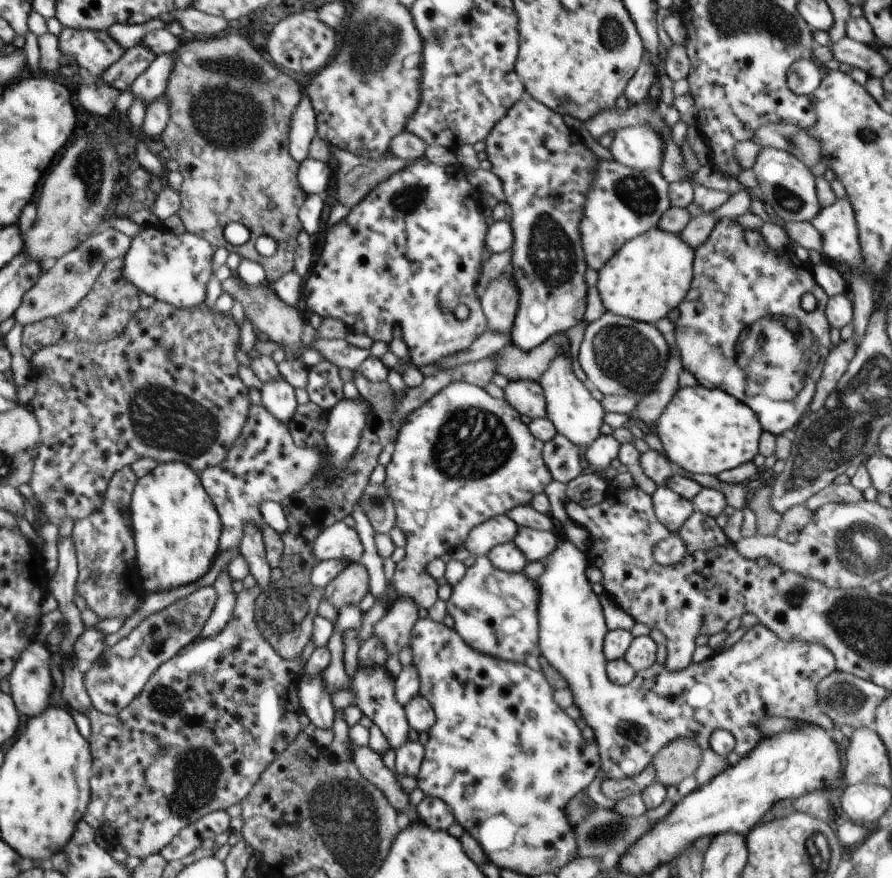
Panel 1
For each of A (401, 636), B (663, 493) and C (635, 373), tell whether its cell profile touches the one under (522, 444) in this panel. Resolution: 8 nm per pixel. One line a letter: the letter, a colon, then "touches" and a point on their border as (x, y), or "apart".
A: touches (411, 599)
B: apart
C: apart

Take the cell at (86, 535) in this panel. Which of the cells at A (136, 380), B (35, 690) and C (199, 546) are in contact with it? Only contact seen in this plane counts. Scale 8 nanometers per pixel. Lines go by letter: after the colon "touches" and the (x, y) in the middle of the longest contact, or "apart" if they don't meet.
A: touches (105, 493)
B: apart
C: touches (137, 556)

